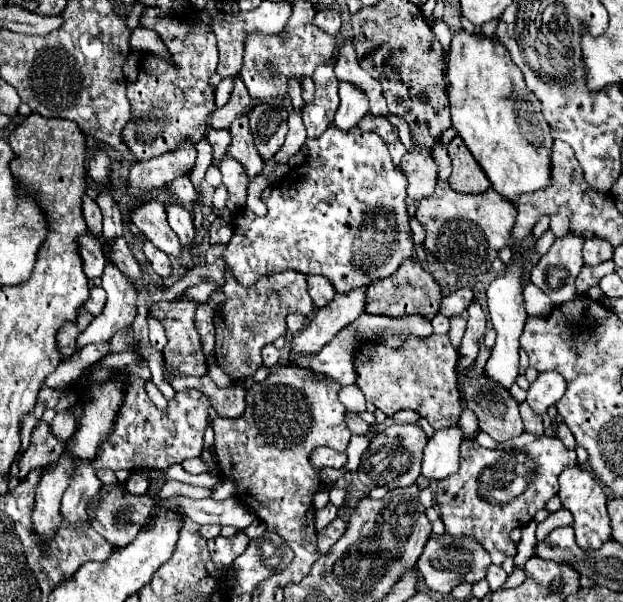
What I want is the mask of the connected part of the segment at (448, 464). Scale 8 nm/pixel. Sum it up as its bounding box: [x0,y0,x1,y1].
[422,426,462,480]

